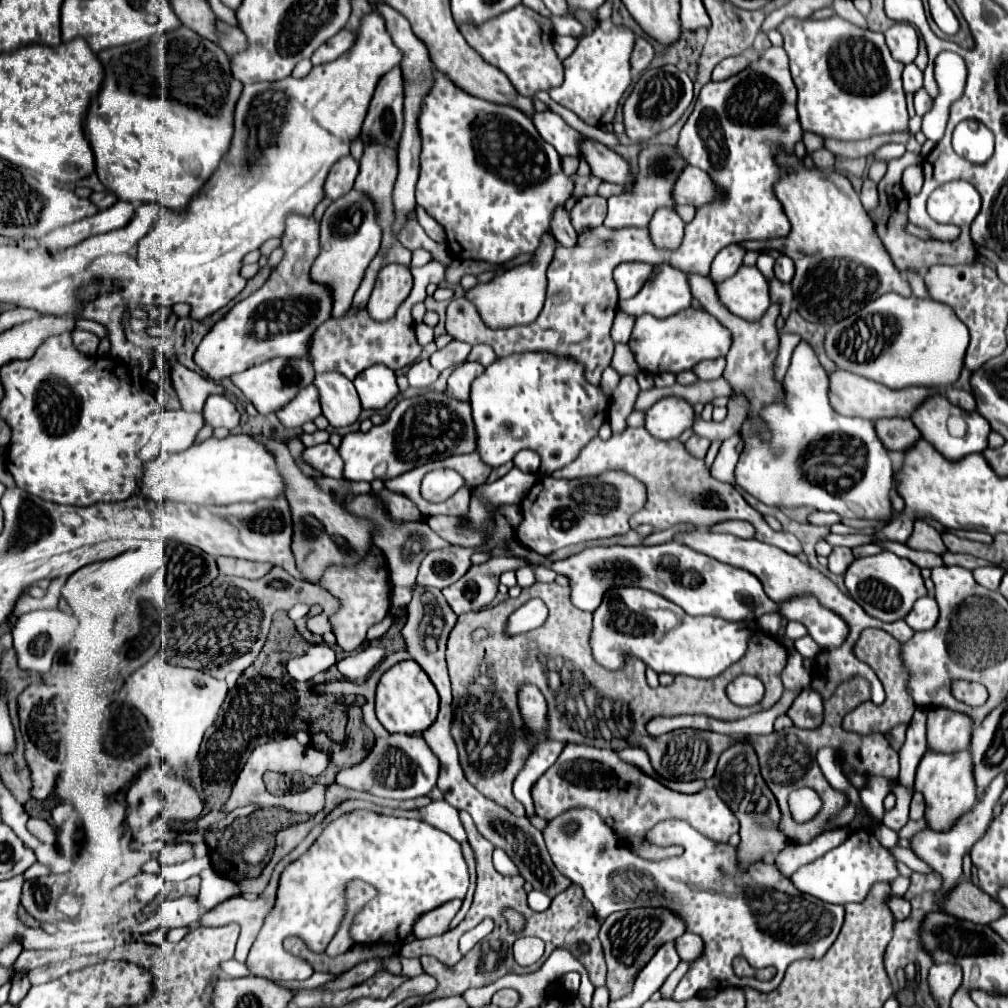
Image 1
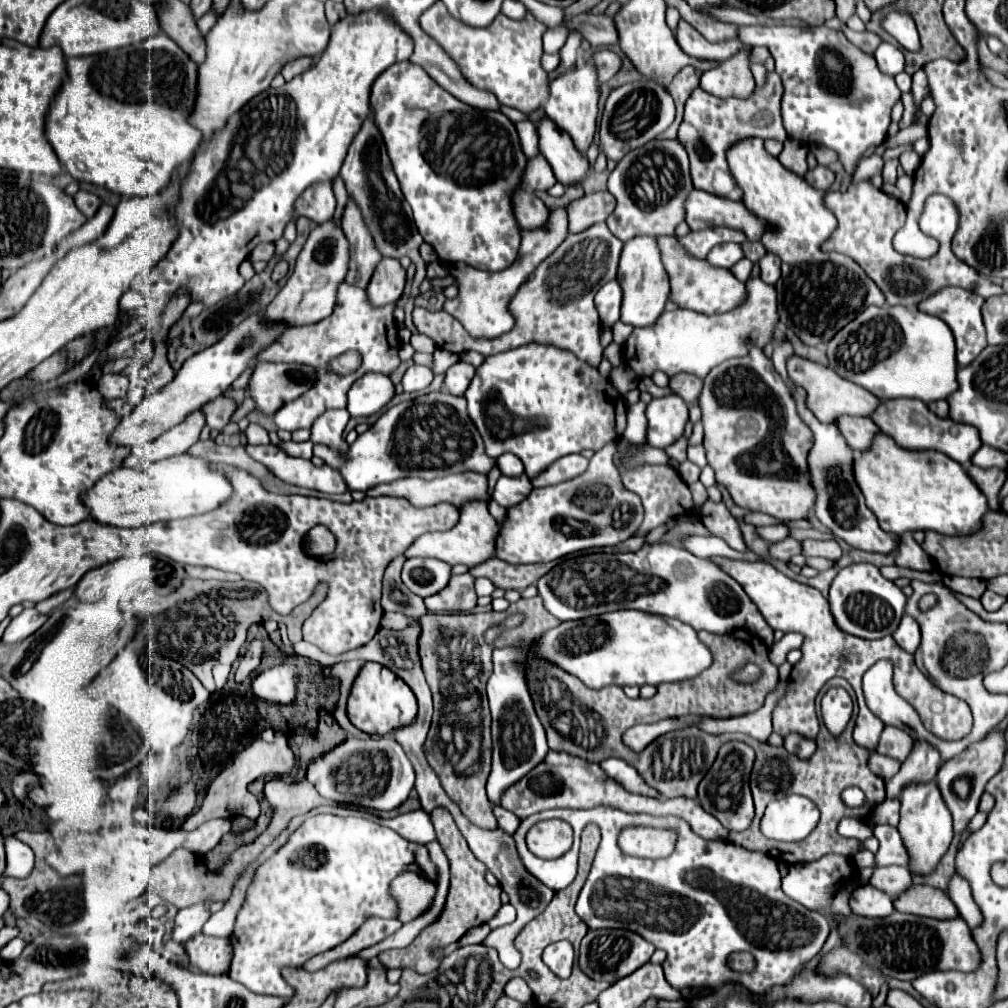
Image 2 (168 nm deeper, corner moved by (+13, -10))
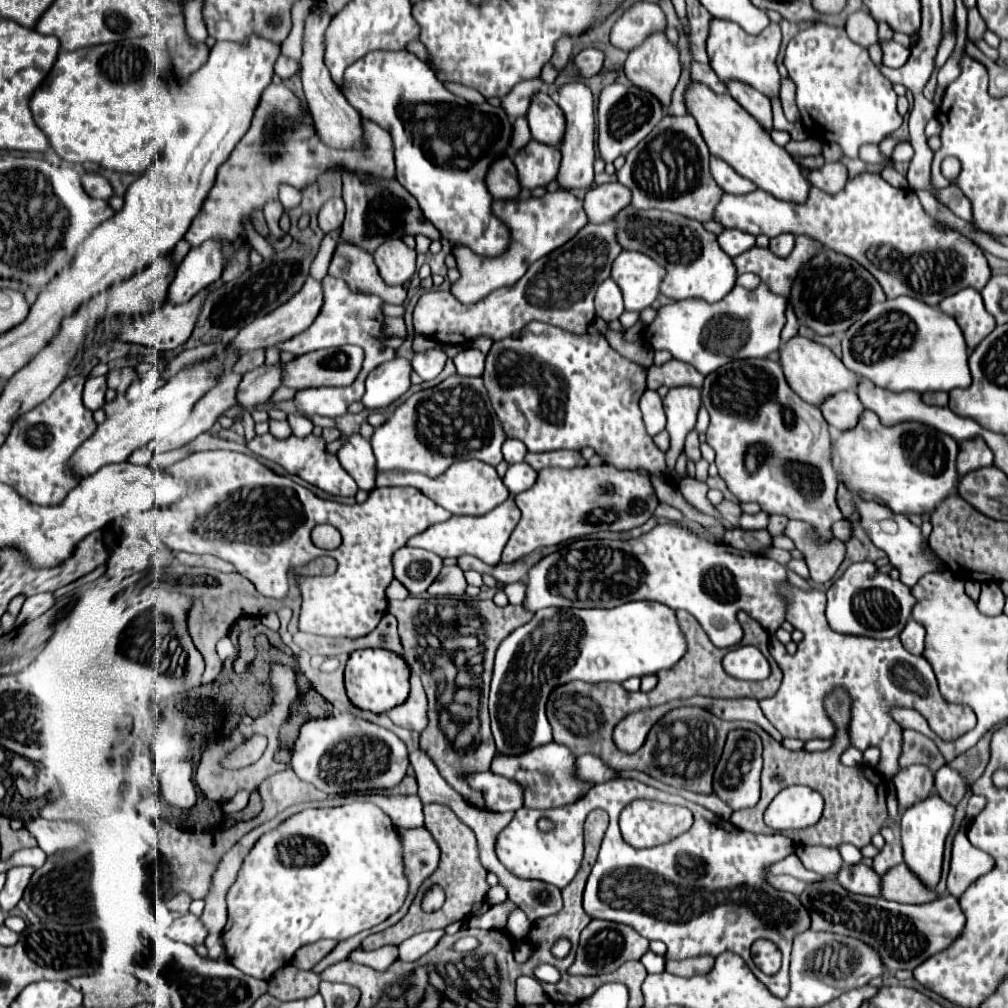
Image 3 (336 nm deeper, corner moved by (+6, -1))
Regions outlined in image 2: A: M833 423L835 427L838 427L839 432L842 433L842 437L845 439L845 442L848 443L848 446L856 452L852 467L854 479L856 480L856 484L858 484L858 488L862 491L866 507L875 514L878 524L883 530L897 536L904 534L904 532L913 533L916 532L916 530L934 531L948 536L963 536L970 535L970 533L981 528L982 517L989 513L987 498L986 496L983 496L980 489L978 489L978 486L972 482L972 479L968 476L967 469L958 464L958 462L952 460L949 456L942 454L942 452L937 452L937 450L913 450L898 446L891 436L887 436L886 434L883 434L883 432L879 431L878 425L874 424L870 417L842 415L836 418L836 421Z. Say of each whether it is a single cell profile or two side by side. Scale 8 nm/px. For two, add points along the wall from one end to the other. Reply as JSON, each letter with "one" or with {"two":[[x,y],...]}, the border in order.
{"A":{"two":[[879,431],[873,437],[868,447],[856,453]]}}

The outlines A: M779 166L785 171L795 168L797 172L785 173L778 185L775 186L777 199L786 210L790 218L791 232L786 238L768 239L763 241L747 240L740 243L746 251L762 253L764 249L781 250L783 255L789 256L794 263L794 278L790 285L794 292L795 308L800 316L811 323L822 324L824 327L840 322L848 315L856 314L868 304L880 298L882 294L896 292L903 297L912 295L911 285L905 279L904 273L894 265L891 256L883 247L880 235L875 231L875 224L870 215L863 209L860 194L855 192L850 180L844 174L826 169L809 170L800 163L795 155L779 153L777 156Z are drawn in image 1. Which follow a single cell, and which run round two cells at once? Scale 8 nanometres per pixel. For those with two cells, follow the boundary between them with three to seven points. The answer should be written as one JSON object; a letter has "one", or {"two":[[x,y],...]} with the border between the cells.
{"A":"one"}

